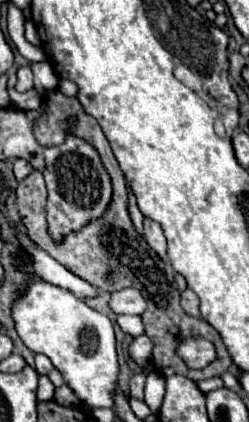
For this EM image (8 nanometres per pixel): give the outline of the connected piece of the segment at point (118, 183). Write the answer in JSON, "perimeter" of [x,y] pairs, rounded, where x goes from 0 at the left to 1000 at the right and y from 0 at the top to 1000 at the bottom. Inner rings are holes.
{"perimeter":[[[213,211],[189,225],[173,225],[165,235],[165,273],[141,282],[133,296],[133,315],[141,329],[165,344],[245,344],[245,334],[261,334],[261,277],[301,273],[309,277],[309,301],[301,301],[301,320],[341,325],[349,334],[365,334],[382,344],[382,353],[406,363],[414,391],[446,419],[454,434],[454,467],[446,481],[430,491],[430,500],[414,505],[414,514],[357,524],[341,538],[325,538],[301,552],[261,557],[245,571],[213,571],[213,562],[189,547],[189,448],[181,448],[181,429],[173,415],[157,405],[133,405],[116,419],[100,419],[76,443],[68,443],[68,491],[92,519],[92,533],[108,538],[108,557],[116,566],[181,590],[205,609],[221,609],[245,628],[261,628],[277,642],[293,642],[301,652],[333,656],[341,666],[357,666],[365,675],[382,675],[406,690],[470,690],[470,685],[502,685],[502,680],[542,680],[574,694],[582,713],[590,713],[590,737],[574,742],[574,770],[582,770],[582,794],[614,808],[614,865],[622,879],[639,884],[727,884],[751,893],[775,893],[791,903],[807,898],[839,898],[863,889],[896,889],[920,870],[928,870],[928,846],[888,808],[888,794],[807,751],[767,751],[751,746],[727,723],[719,723],[719,685],[695,666],[695,637],[655,637],[655,618],[631,609],[631,600],[614,600],[614,590],[598,590],[590,571],[574,566],[574,557],[558,557],[526,528],[526,509],[518,509],[518,457],[510,457],[510,429],[494,405],[470,391],[470,377],[446,358],[446,344],[430,334],[430,325],[414,320],[414,306],[398,301],[390,282],[365,277],[357,268],[333,263],[325,244],[309,239],[309,230],[261,230],[245,216]],[[703,789],[719,794],[815,794],[839,808],[855,808],[855,818],[871,822],[871,855],[855,855],[855,865],[831,865],[807,879],[759,879],[743,870],[743,860],[703,841]]]}

